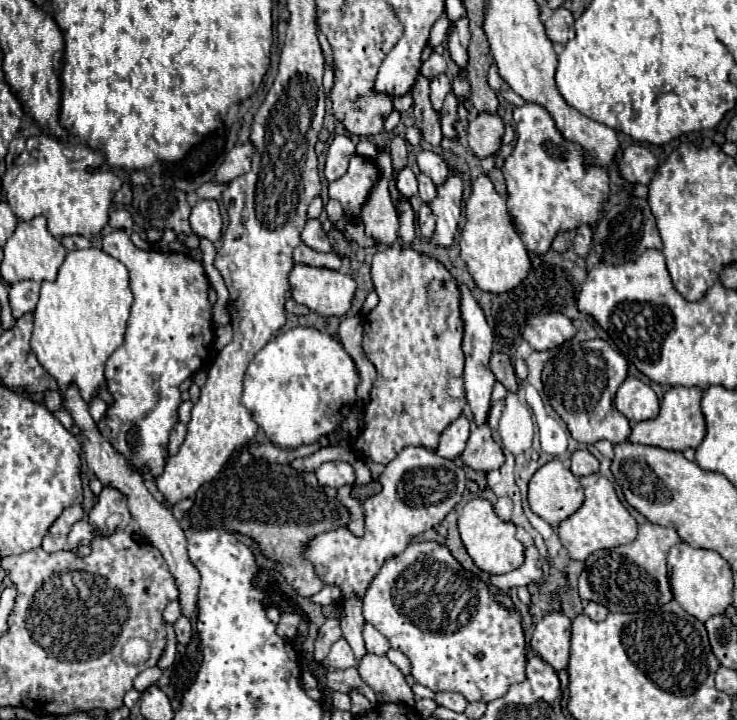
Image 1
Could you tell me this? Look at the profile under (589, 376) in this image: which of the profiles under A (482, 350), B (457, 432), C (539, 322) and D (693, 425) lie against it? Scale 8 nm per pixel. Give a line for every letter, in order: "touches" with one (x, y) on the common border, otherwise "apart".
A: apart
B: apart
C: touches (566, 342)
D: touches (630, 431)

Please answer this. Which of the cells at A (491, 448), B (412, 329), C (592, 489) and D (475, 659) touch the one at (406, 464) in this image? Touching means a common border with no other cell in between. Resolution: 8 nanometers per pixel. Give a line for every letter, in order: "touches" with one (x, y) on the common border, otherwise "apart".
A: touches (462, 465)
B: touches (406, 447)
C: apart
D: touches (382, 565)

